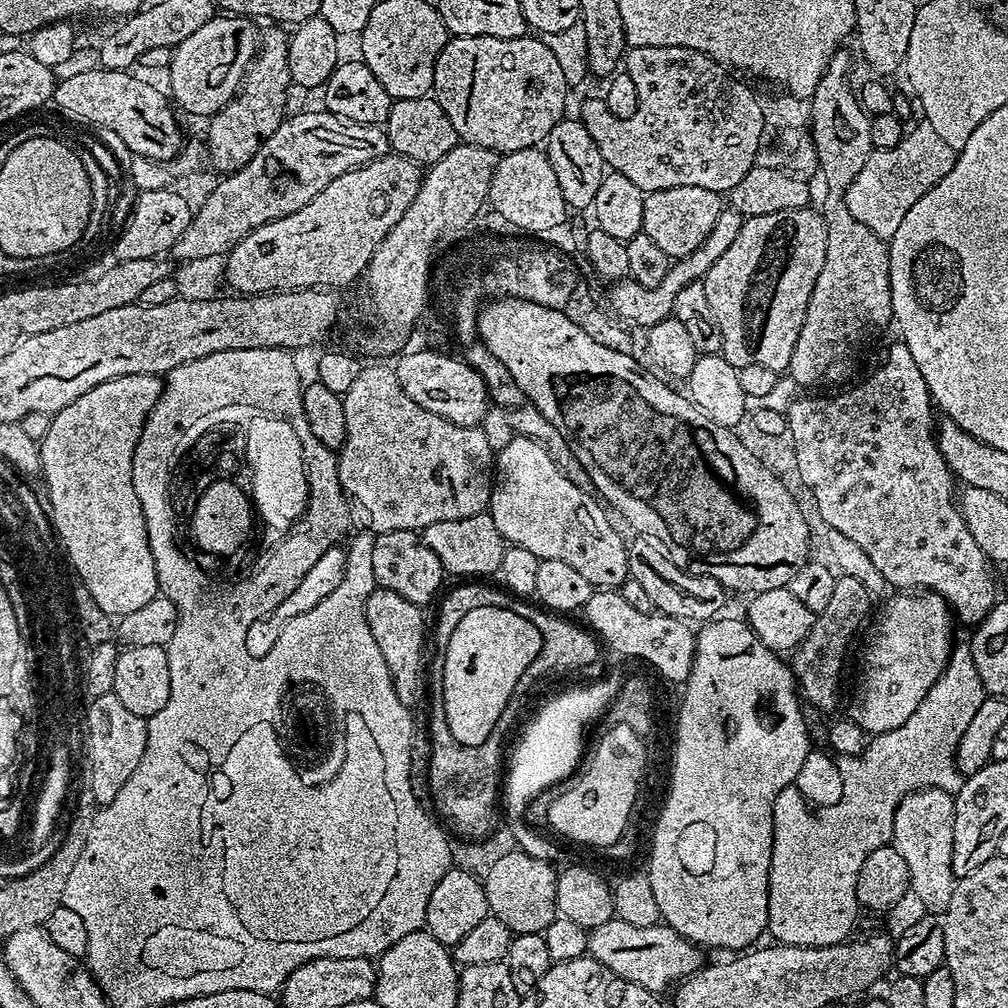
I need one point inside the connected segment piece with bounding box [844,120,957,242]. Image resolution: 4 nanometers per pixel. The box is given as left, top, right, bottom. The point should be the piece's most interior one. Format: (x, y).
(892, 179)

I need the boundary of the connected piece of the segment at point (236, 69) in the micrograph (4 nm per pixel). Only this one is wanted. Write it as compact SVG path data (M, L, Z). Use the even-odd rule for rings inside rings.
M218 14L206 22L206 26L190 34L186 42L172 49L172 60L166 69L166 88L181 113L211 118L218 110L222 110L222 106L226 106L226 102L236 97L248 65L256 57L258 28L256 32L252 24L255 23L246 16Z

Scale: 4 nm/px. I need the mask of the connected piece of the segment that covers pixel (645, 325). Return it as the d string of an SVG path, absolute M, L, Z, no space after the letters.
M731 206L721 207L718 222L714 222L714 230L710 230L710 234L706 236L706 242L702 242L702 246L698 246L698 250L694 250L690 255L677 259L669 267L666 278L658 282L658 286L647 288L631 278L615 281L611 285L612 308L621 317L616 316L624 322L629 320L632 324L641 324L641 329L644 330L651 328L653 324L669 319L674 306L674 298L678 298L678 290L682 290L682 286L686 286L692 280L700 280L710 270L710 266L714 266L714 262L718 262L718 258L726 254L727 248L734 243L734 238L738 238L738 230L742 230L745 219L746 217L741 212L734 210Z

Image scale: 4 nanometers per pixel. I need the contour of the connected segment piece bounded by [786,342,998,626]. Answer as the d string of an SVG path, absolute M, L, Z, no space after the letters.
M895 342L888 348L884 356L884 364L880 364L861 384L840 392L837 396L812 396L816 394L804 394L793 399L787 410L788 431L787 435L792 441L794 450L798 454L798 474L802 474L802 482L814 494L814 502L818 502L818 514L828 524L829 528L846 534L874 562L876 570L882 574L882 578L888 586L896 590L923 590L936 592L948 603L949 609L954 613L955 619L969 626L980 624L986 614L996 605L998 593L996 593L996 576L992 573L993 561L989 560L987 554L974 542L970 535L970 526L966 526L966 518L962 518L958 503L958 484L954 479L952 471L948 469L946 458L938 450L936 441L936 430L938 427L938 416L934 411L932 395L926 386L926 378L922 378L922 370L918 370L918 362L914 362L914 354L903 342Z

